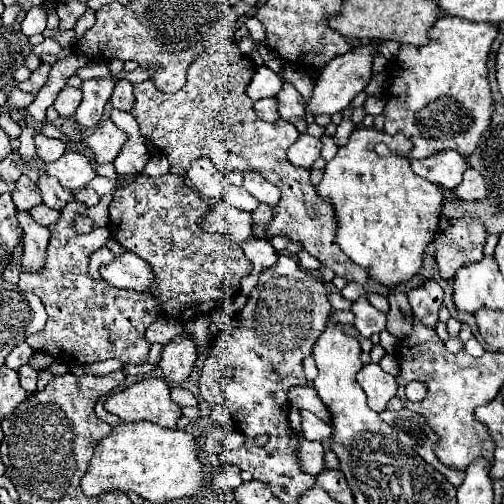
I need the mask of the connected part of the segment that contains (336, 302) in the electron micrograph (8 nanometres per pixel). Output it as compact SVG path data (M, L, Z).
M329 293L328 299L335 310L350 310L354 301L344 299L340 293Z

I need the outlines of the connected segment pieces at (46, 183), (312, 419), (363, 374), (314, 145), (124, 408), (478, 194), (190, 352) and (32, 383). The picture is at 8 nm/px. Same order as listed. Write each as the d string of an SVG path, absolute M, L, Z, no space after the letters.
M36 157L36 167L38 167L38 173L40 173L40 181L38 181L38 187L40 187L40 193L42 193L42 199L44 199L44 205L48 205L50 209L64 209L70 201L74 201L74 195L72 191L68 189L62 189L58 185L58 181L54 181L54 177L48 177L44 173L44 161L40 157Z
M300 411L302 417L302 435L310 441L322 441L328 439L332 435L332 427L328 423L324 423L322 419L318 419L314 413L310 411Z
M378 363L364 365L358 371L356 381L368 395L368 407L376 413L382 413L386 409L386 403L396 395L396 389L398 389L396 379L386 371L382 371Z
M300 135L300 139L288 149L288 161L296 167L310 169L312 163L320 157L320 149L322 149L320 139L310 135Z
M142 379L132 387L110 395L104 409L120 421L154 421L164 429L174 429L180 407L170 399L170 387L164 379Z
M466 169L462 183L454 189L454 195L460 201L476 201L486 195L486 181L476 169Z
M174 337L170 343L162 347L160 369L170 383L184 383L196 361L196 345L186 337Z
M22 365L18 369L18 375L20 375L20 385L24 391L28 393L34 393L36 391L36 381L38 381L38 371L30 365Z

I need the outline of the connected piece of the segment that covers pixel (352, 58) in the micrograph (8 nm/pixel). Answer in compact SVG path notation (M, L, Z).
M362 45L356 47L354 51L334 57L330 63L326 63L322 67L322 73L318 75L314 89L312 89L312 97L304 103L306 107L306 115L334 115L344 111L350 101L368 85L370 75L372 75L372 57L376 55L376 47L374 45Z

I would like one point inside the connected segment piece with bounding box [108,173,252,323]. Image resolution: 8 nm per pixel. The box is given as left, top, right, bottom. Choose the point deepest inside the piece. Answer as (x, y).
(157, 218)

